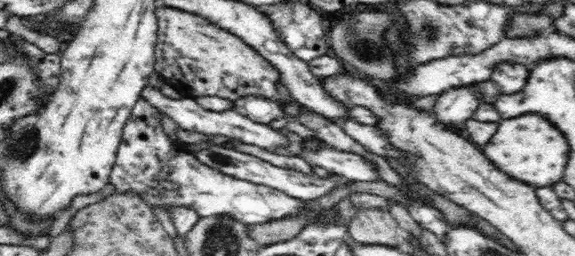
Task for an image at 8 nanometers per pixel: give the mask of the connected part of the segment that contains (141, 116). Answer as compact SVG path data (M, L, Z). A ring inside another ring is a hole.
M143 98L134 104L123 128L121 144L117 148L115 164L109 176L109 182L115 186L115 193L135 191L151 208L163 207L169 211L171 207L189 207L197 211L199 218L227 215L246 225L305 214L303 208L307 206L307 201L287 196L268 186L227 176L203 164L177 140L165 134L161 126L163 115Z

